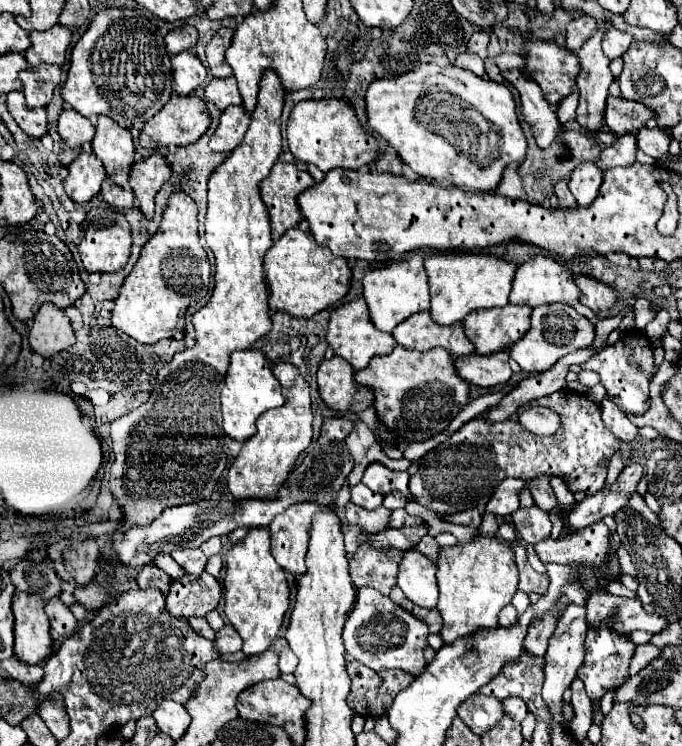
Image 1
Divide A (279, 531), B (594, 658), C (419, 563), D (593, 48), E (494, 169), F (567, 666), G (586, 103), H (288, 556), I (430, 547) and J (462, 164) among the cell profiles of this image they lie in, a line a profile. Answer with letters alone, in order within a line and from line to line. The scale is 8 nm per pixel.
A H
B
C
D G
E J
F
I

